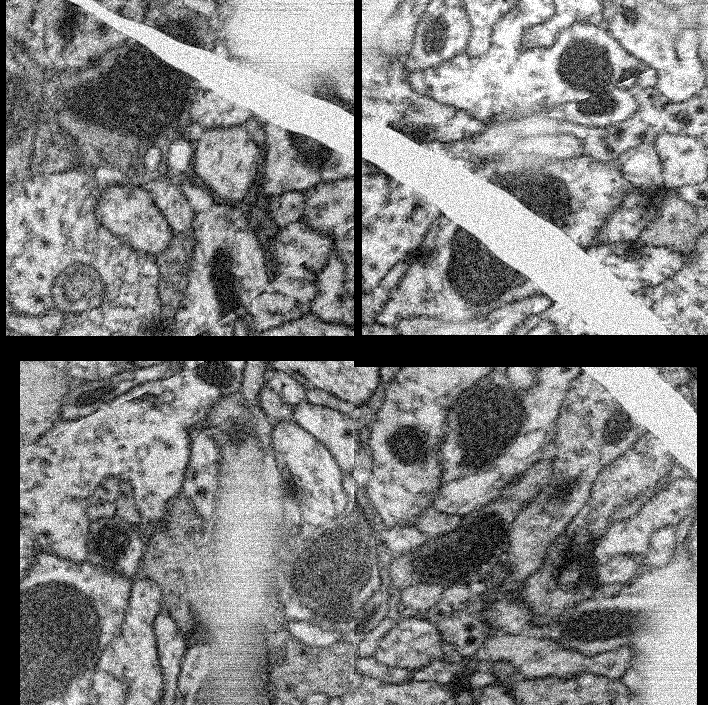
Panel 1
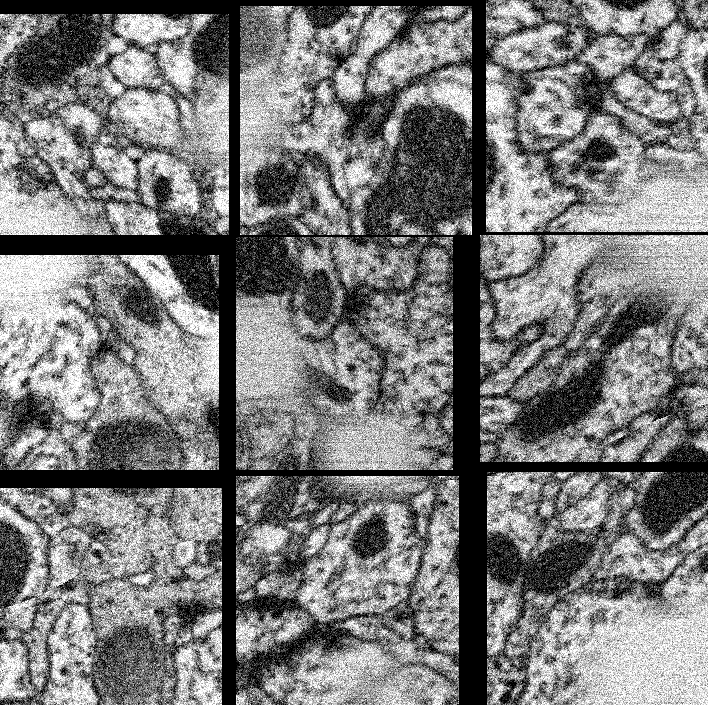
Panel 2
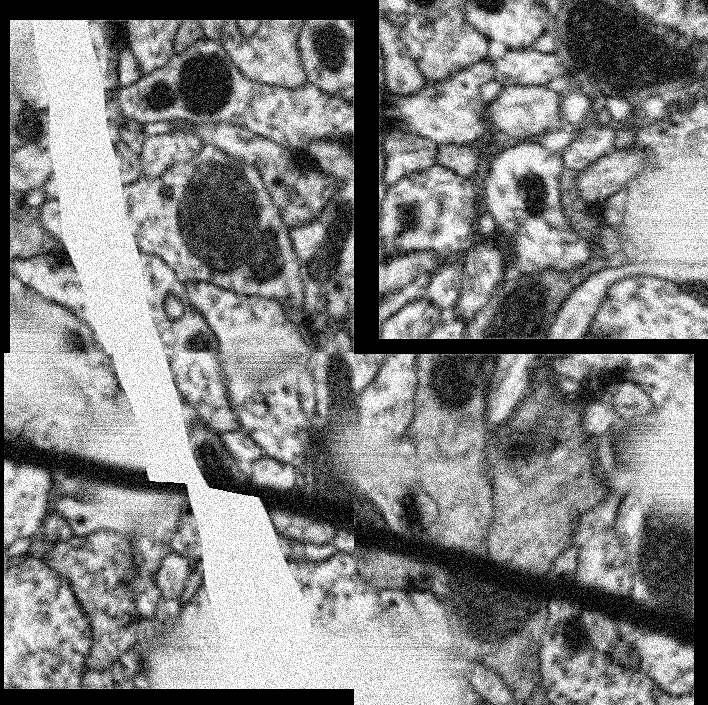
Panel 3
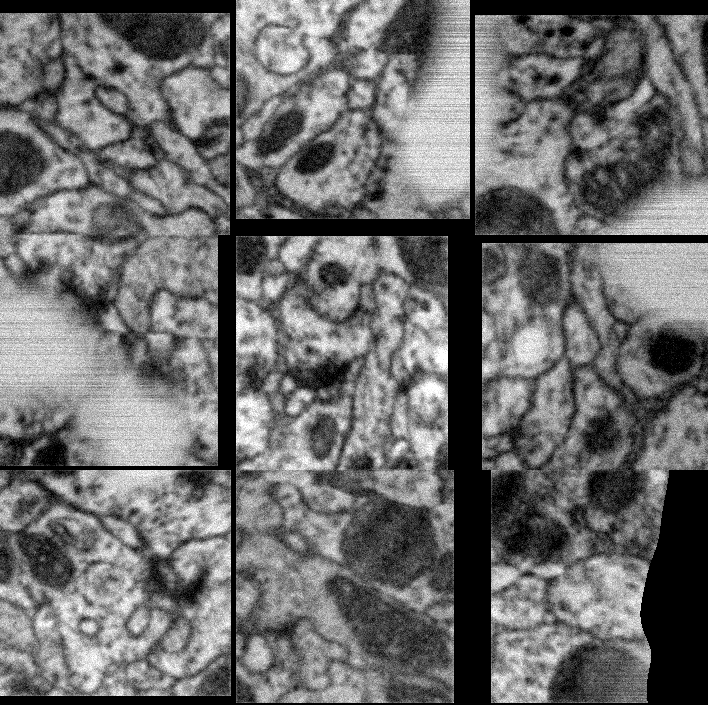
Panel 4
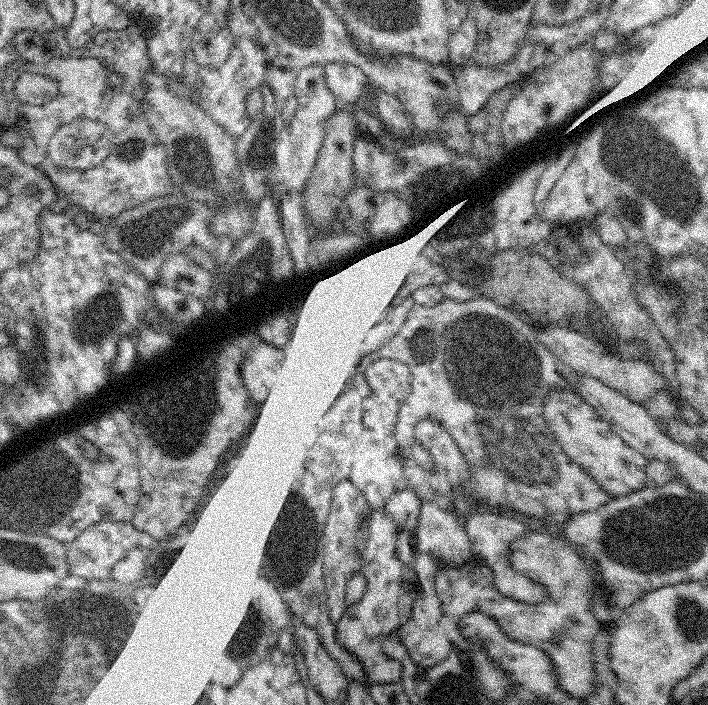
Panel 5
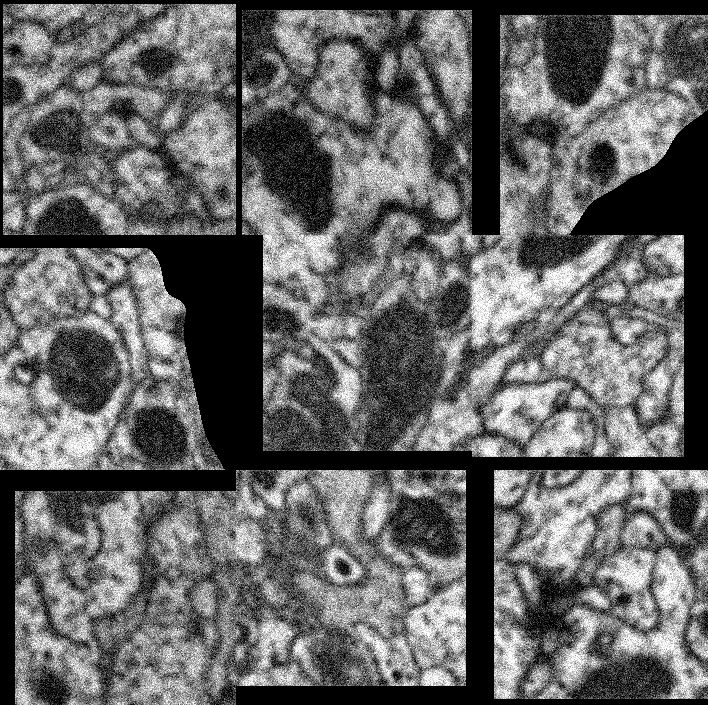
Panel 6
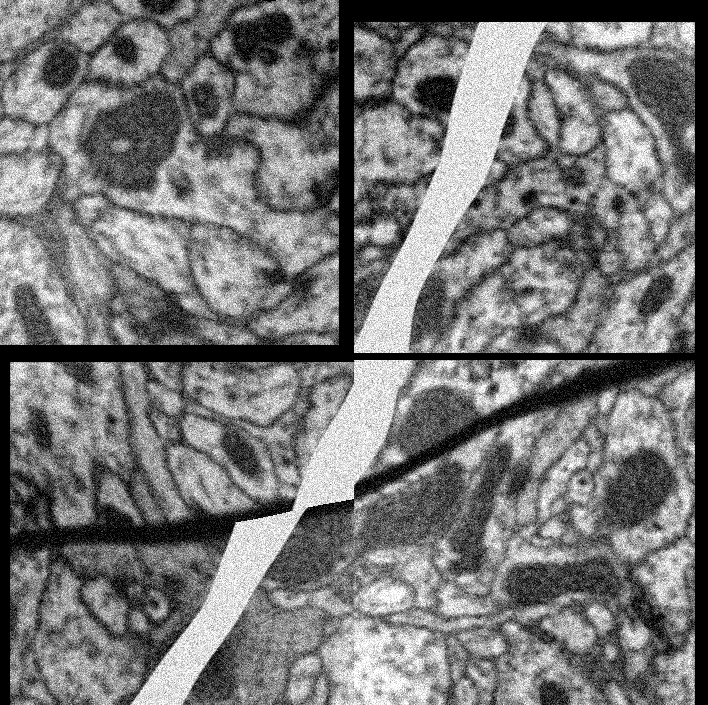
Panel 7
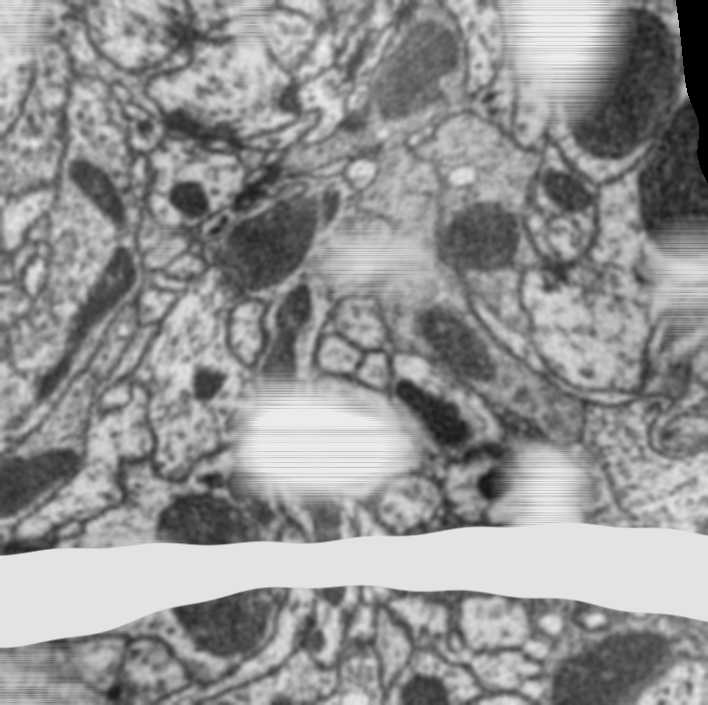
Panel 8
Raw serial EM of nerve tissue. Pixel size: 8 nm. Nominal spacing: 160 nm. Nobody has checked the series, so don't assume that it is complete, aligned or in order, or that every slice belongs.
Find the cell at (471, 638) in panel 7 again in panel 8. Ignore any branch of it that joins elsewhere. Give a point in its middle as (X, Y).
(145, 130)

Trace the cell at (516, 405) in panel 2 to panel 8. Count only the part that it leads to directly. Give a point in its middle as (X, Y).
(151, 304)

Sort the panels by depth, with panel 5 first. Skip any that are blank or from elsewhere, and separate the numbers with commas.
5, 4, 6, 7, 1, 3, 8, 2

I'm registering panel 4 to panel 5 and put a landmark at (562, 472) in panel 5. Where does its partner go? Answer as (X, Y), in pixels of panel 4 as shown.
(85, 213)

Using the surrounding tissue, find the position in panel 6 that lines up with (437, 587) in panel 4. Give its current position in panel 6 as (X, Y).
(318, 363)

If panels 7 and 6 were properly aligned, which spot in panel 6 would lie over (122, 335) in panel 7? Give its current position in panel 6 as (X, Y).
(575, 317)

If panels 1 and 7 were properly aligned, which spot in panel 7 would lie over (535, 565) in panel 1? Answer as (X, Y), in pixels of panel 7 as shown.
(489, 524)

